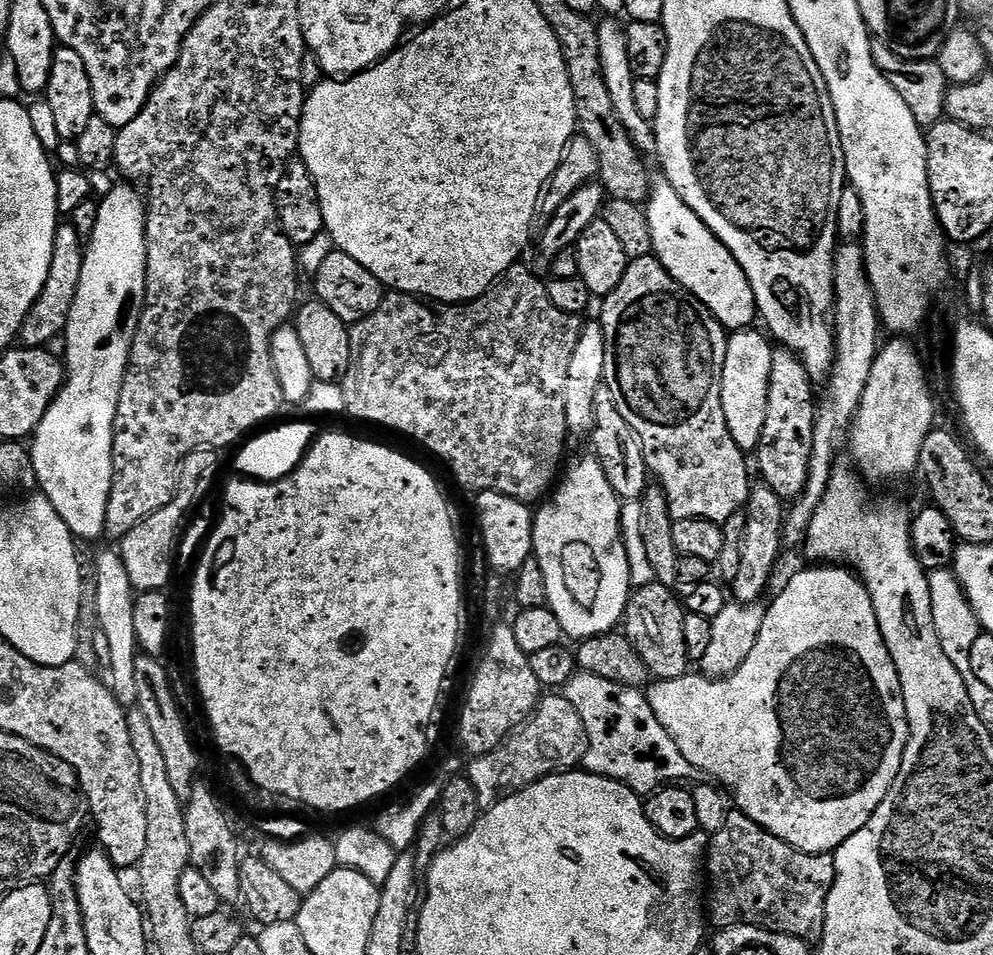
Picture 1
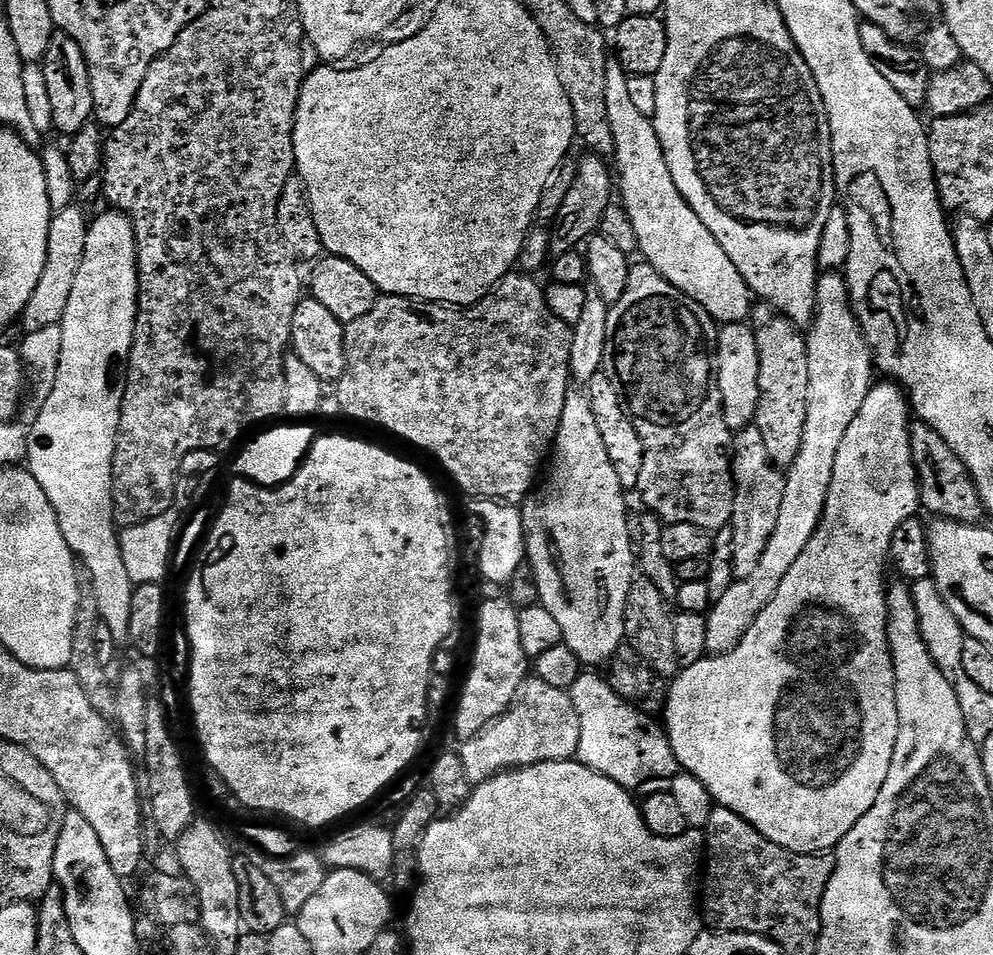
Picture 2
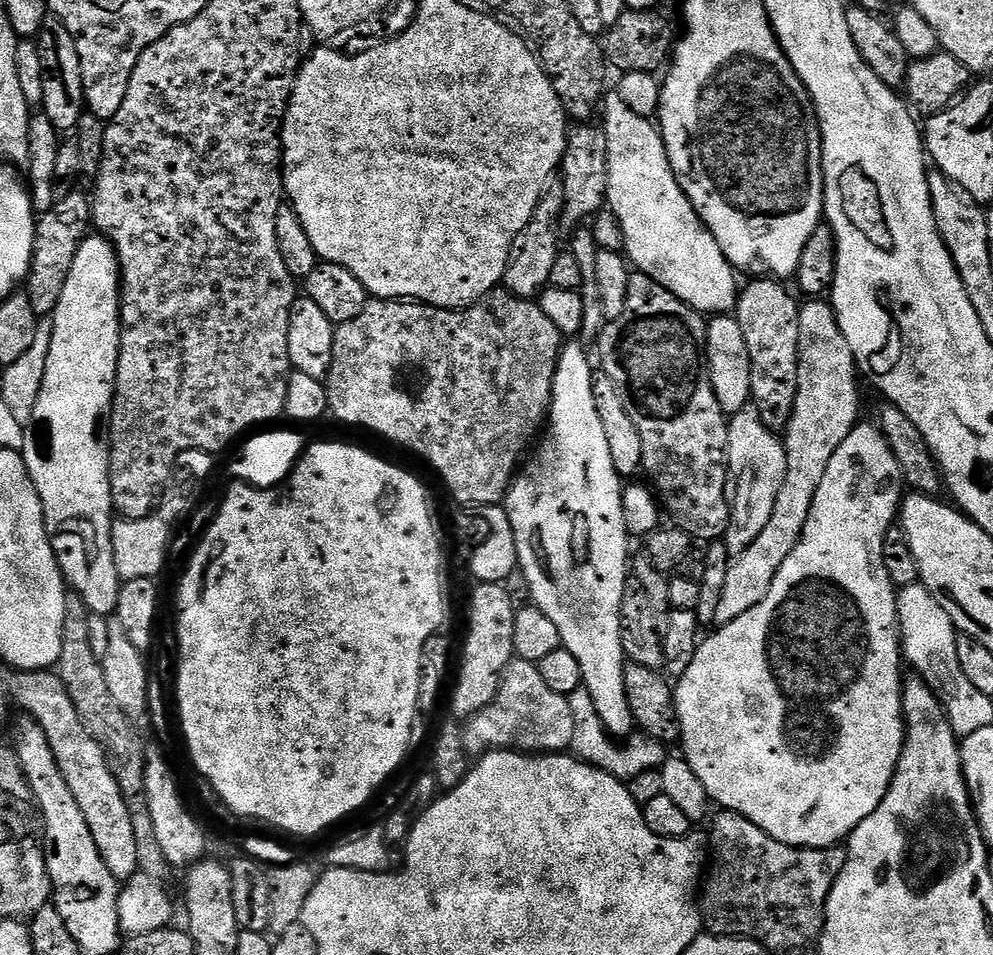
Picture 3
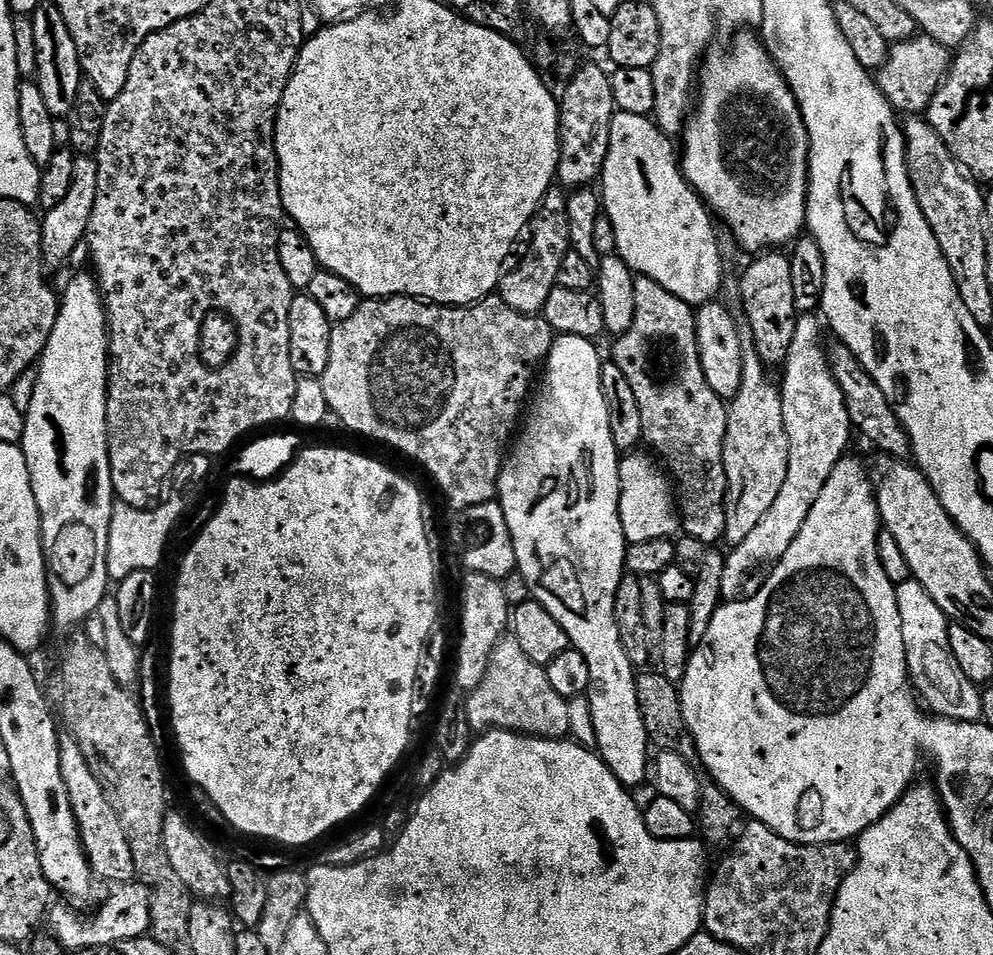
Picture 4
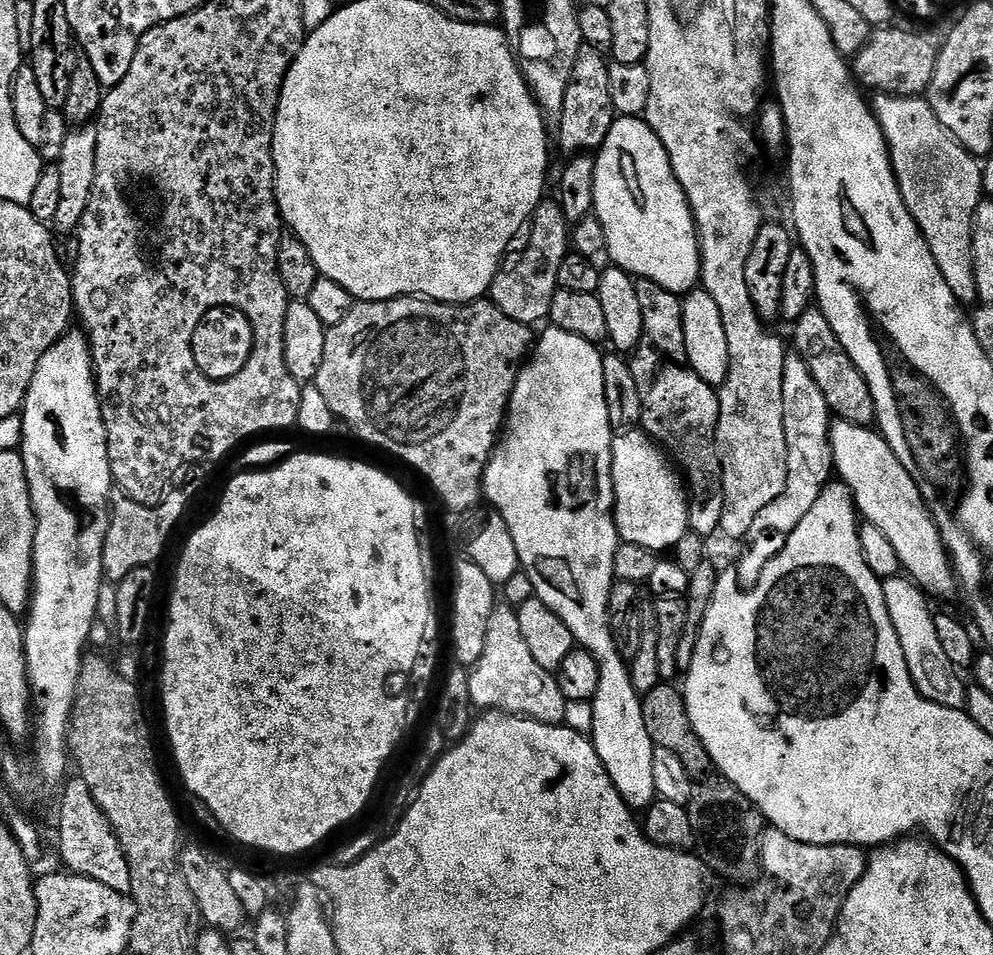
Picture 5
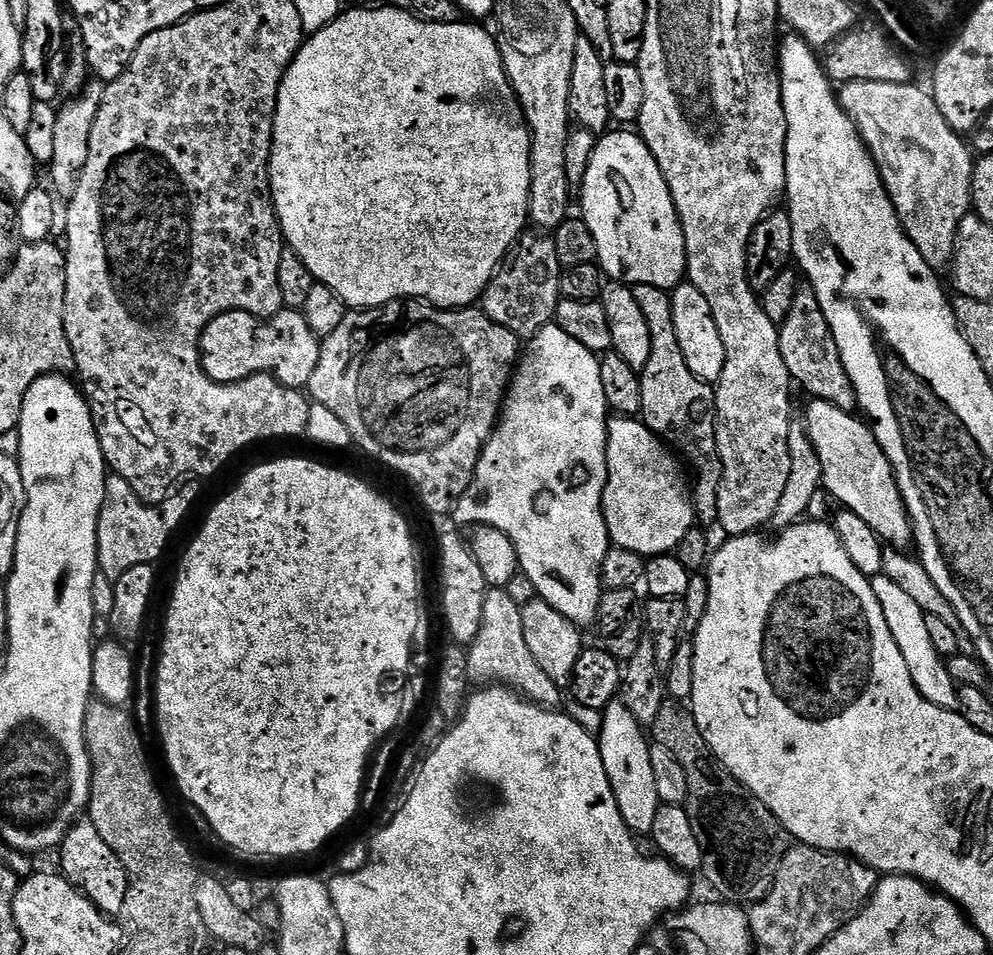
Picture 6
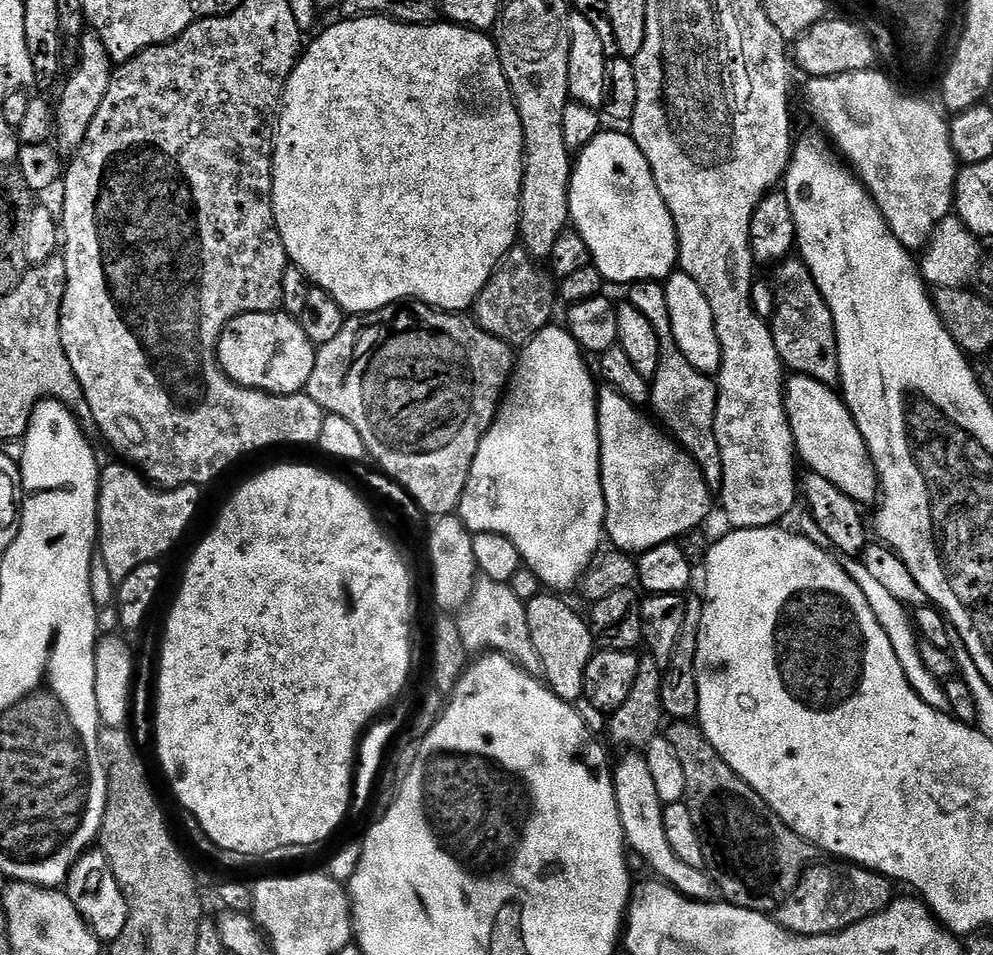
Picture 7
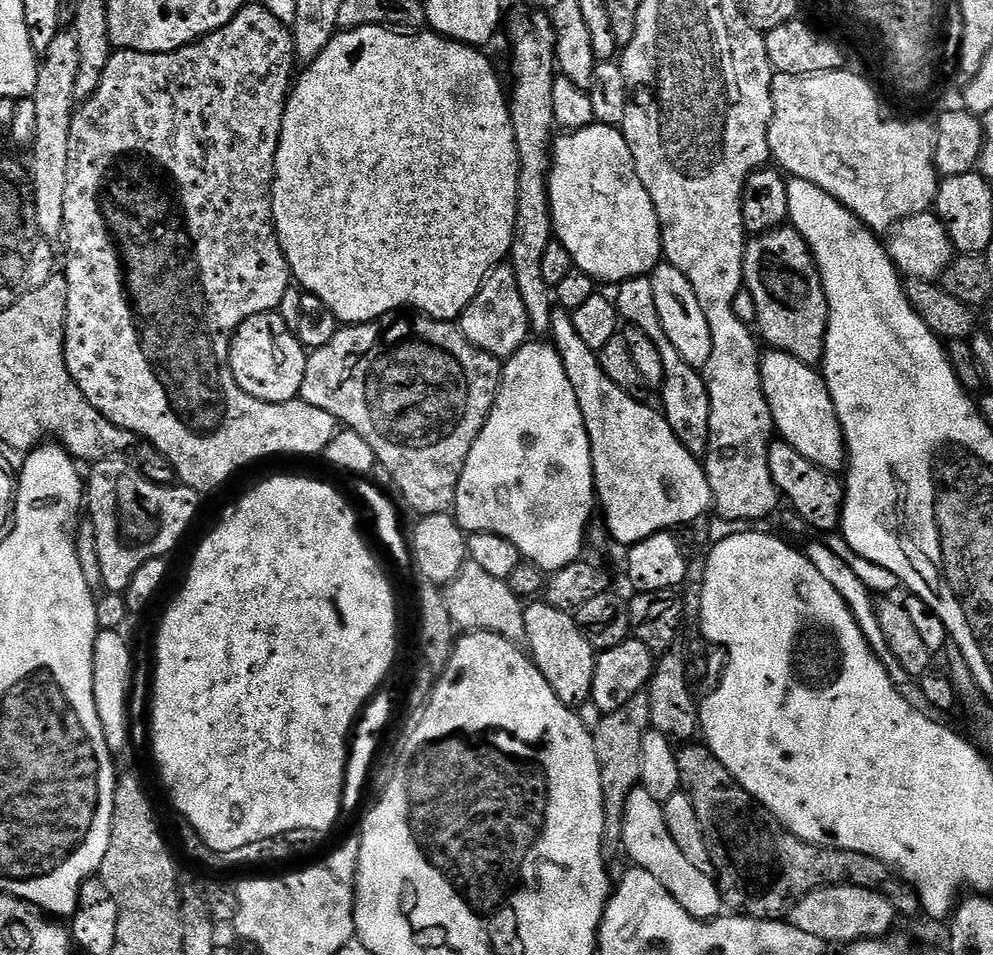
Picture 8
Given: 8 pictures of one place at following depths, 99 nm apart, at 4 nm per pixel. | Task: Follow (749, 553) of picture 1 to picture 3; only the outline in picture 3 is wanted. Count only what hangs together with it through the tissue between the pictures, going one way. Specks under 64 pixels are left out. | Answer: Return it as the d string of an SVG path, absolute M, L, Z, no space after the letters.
M749 406L741 410L741 412L731 413L728 421L728 475L734 481L734 491L730 496L730 507L732 509L732 517L728 523L728 528L722 537L722 543L728 548L729 557L735 558L742 555L746 550L746 546L750 546L750 542L754 542L754 538L758 538L758 534L762 534L762 530L766 530L766 525L770 523L770 517L774 514L774 505L778 502L778 494L782 491L782 482L786 482L786 470L788 469L788 455L784 449L784 441L777 433L766 426L766 422L762 422L759 412L755 407Z

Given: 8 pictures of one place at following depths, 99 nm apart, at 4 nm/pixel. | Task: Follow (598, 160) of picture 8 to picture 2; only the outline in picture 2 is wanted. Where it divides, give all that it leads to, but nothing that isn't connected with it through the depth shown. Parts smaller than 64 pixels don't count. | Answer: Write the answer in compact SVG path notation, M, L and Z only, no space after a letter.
M619 62L609 63L606 70L606 114L610 114L610 130L614 130L618 196L622 207L628 211L630 222L634 222L639 255L644 255L641 257L651 268L703 306L721 325L747 321L754 307L748 284L742 274L738 274L734 262L726 258L726 250L718 246L714 234L706 230L698 214L694 214L692 207L682 198L678 186L674 186L670 166L666 166L660 140L654 134L653 121L641 114L630 98L630 89L626 86L628 77Z

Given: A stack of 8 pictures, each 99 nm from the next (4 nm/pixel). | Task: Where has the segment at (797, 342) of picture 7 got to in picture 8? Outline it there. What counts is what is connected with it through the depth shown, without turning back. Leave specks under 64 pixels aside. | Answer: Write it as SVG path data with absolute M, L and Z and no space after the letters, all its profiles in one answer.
M781 226L753 235L744 245L744 288L748 289L757 307L755 327L758 336L769 349L785 352L798 362L819 365L824 359L824 343L828 329L828 303L824 283L816 265L814 254L797 228Z

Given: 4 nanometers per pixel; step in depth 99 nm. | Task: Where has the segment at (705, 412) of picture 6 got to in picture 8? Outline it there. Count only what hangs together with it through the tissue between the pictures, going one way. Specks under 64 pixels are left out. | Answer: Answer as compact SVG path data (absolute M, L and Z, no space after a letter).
M651 275L639 276L623 280L615 289L614 299L616 309L620 312L621 321L627 322L633 328L640 328L658 346L658 354L662 354L662 366L664 367L664 387L659 389L658 396L664 403L662 405L663 416L670 424L671 430L697 458L703 457L708 451L710 442L710 394L704 384L704 377L697 369L691 368L674 350L674 342L666 338L666 330L662 330L662 318L658 318L658 302L654 302L654 286Z

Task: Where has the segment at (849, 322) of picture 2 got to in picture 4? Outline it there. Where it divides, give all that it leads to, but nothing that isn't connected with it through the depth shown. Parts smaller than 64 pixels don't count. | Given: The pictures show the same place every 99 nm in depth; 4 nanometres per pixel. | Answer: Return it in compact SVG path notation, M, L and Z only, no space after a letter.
M812 314L797 315L794 342L790 342L790 350L782 365L782 422L786 422L786 438L790 446L786 482L782 482L782 491L778 498L774 498L774 506L766 510L762 522L754 526L746 539L734 545L732 553L727 553L722 570L722 594L728 602L743 593L740 591L751 572L758 571L763 564L771 565L781 560L786 550L790 550L790 546L798 538L798 530L802 530L802 522L806 522L814 501L818 494L822 494L826 478L830 478L834 466L838 466L838 462L844 459L849 451L848 439L854 436L844 395L834 378L831 366L828 365L825 329L821 321L816 321L815 318Z

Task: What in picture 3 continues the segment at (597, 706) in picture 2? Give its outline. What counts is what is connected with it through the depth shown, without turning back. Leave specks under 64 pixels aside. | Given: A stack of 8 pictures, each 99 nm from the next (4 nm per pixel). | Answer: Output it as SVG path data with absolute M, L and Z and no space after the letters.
M581 686L574 695L568 697L570 710L574 710L574 742L571 751L585 764L592 764L616 780L632 782L635 776L644 776L647 772L655 773L666 759L665 745L643 734L633 734L626 742L617 742L608 735L598 710L594 708L594 698Z

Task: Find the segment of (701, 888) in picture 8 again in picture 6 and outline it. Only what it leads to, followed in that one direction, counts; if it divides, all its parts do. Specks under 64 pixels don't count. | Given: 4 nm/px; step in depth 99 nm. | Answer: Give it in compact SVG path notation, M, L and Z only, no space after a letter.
M622 702L609 704L603 714L598 743L602 754L602 766L606 766L606 778L610 778L618 810L622 810L622 818L632 833L651 833L654 814L658 814L661 803L654 783L654 765L650 763L652 749L649 737L634 718L634 714L630 714L630 710L626 710Z

